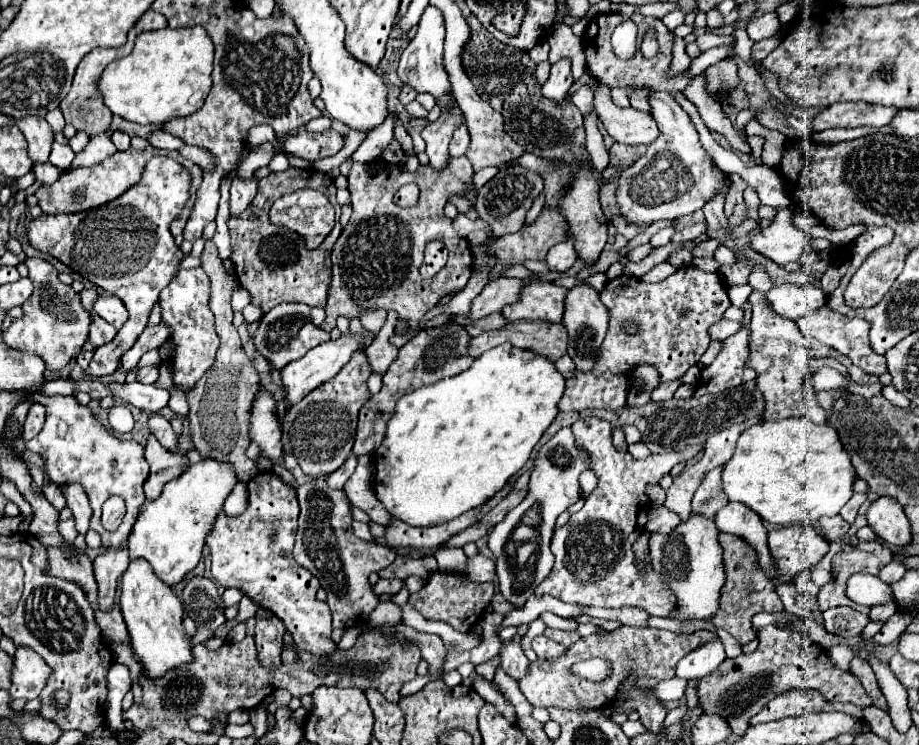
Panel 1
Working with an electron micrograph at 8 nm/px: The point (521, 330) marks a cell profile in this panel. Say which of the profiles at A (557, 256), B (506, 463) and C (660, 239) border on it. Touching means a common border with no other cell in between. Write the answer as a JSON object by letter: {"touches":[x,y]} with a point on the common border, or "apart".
{"A":"apart","B":{"touches":[517,348]},"C":"apart"}

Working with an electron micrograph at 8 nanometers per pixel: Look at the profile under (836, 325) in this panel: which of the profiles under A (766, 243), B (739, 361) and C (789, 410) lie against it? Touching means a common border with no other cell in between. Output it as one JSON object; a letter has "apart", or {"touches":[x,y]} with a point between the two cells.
{"A":"apart","B":"apart","C":{"touches":[835,350]}}

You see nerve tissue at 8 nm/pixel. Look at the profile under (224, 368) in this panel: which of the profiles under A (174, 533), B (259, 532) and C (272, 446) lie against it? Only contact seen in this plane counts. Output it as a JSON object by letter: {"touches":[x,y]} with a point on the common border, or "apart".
{"A":{"touches":[224,463]},"B":{"touches":[251,477]},"C":{"touches":[250,415]}}

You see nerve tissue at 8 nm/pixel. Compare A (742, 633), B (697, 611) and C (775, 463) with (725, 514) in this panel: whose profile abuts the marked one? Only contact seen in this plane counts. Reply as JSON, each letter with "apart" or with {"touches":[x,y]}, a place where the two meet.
{"A":{"touches":[753,548]},"B":{"touches":[716,525]},"C":{"touches":[749,508]}}

